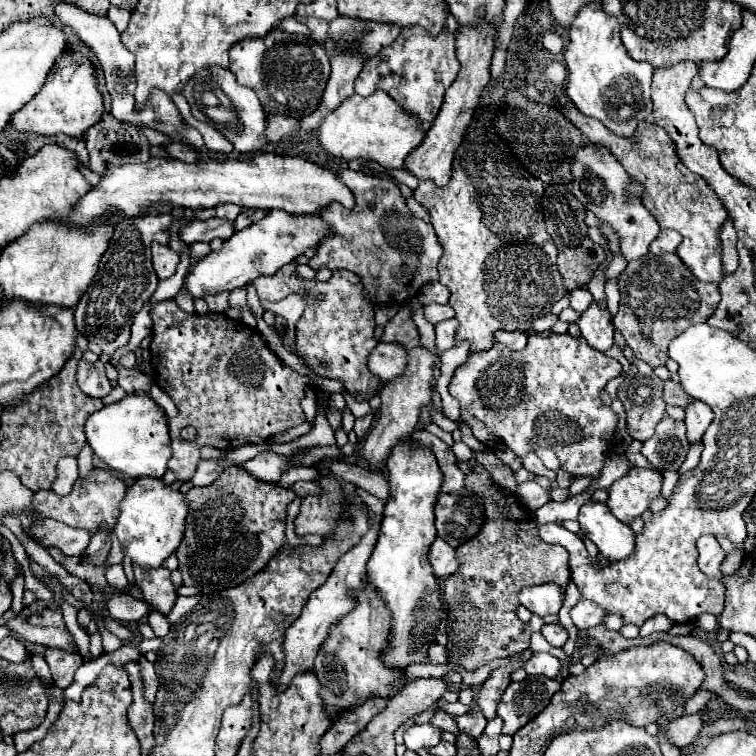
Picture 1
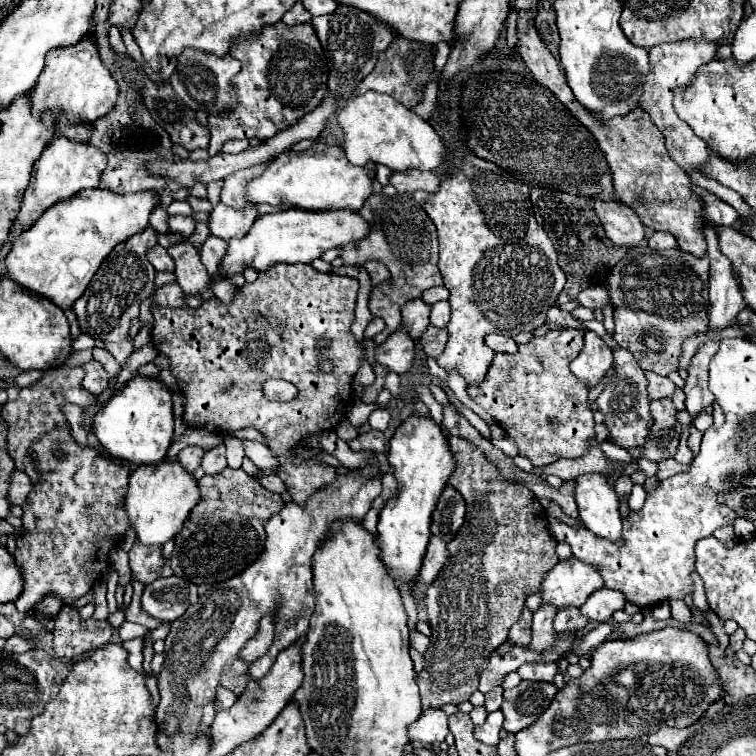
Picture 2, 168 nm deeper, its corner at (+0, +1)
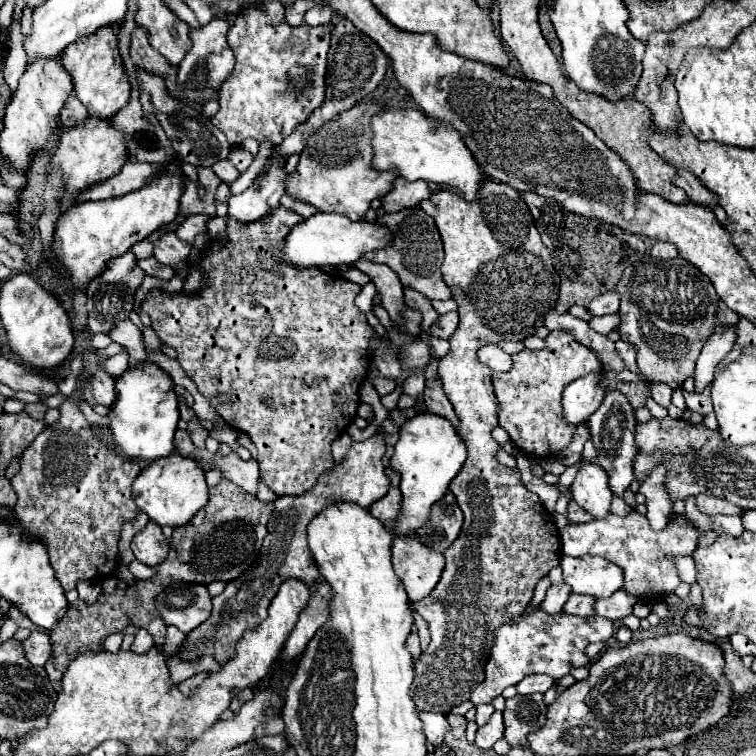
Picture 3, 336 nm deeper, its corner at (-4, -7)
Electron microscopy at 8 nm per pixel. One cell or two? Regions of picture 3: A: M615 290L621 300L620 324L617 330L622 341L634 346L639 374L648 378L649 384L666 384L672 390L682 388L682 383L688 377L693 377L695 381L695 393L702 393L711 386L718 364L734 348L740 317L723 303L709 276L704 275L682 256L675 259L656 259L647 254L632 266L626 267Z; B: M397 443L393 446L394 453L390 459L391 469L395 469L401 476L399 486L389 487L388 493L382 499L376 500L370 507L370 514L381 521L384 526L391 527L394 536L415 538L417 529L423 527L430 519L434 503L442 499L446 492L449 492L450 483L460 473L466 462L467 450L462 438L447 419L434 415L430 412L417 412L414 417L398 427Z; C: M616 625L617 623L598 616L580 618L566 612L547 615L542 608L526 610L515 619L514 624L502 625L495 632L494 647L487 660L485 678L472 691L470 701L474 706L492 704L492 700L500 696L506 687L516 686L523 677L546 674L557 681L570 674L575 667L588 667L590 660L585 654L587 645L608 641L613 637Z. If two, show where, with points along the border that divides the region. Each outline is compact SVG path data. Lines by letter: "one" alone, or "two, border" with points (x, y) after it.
A: two, border (736, 324), (719, 323), (714, 328), (695, 360), (693, 376)
B: two, border (399, 486), (401, 495), (400, 508), (391, 527)
C: one

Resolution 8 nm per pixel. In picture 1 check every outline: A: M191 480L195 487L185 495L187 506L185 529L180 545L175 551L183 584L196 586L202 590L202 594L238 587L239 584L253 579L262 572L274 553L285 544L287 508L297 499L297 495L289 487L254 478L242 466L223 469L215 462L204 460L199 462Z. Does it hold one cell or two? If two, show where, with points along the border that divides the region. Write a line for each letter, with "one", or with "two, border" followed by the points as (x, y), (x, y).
A: two, border (223, 469), (212, 483), (195, 487)

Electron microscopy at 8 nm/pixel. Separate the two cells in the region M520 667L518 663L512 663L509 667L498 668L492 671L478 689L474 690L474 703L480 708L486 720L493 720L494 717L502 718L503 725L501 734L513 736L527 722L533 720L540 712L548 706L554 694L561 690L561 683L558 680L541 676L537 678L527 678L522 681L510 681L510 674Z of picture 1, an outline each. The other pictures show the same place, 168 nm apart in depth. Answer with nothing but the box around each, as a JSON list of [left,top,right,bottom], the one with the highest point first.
[[474,663,520,720],[497,675,561,734]]

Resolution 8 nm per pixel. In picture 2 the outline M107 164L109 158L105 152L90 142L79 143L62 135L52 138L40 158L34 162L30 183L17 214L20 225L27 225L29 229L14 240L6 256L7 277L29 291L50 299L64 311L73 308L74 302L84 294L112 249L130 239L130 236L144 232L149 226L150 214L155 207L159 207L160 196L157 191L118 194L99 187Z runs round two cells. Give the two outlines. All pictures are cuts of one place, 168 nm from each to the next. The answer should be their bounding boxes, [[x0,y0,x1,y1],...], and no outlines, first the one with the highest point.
[[17,135,109,226],[5,186,160,309]]

